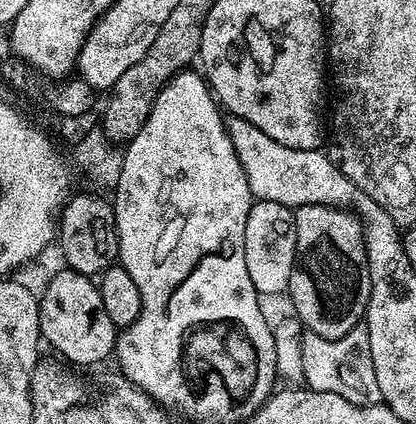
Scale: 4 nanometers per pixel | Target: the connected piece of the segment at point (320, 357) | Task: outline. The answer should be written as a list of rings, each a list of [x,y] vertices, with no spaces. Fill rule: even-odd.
[[[364,326],[353,328],[335,340],[320,338],[320,334],[303,331],[302,357],[304,358],[305,387],[317,392],[340,394],[356,406],[372,406],[383,403],[380,386],[376,386],[376,370],[372,366],[372,354],[368,346],[368,330]]]

